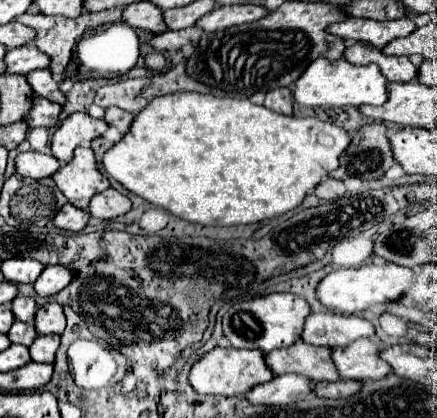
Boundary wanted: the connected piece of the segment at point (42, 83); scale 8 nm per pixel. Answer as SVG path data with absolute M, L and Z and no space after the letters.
M35 69L35 71L31 71L27 75L27 83L31 85L31 89L33 89L33 93L37 97L43 97L43 99L49 99L53 103L63 105L65 95L59 91L55 79L51 77L51 71L47 71L47 69Z

